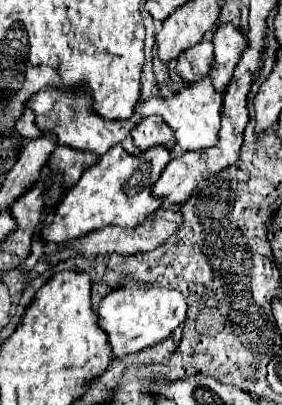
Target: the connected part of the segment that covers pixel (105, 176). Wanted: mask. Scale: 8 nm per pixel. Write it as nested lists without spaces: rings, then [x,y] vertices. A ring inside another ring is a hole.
[[[113,145],[93,167],[85,169],[81,179],[65,193],[55,209],[53,223],[41,231],[41,237],[45,241],[55,241],[57,245],[63,245],[69,239],[83,237],[105,225],[135,227],[143,223],[149,213],[163,205],[159,197],[153,197],[151,189],[153,181],[161,177],[161,169],[165,169],[171,157],[173,151],[161,149],[161,145],[139,153],[139,157],[131,157],[131,153],[125,153],[121,145]]]

